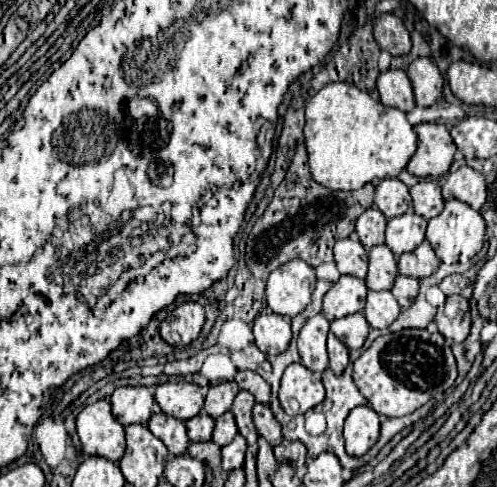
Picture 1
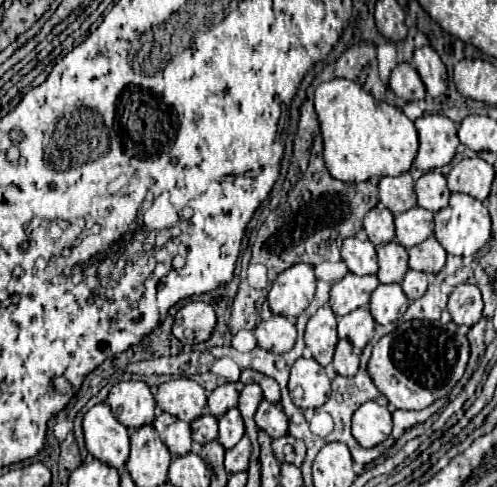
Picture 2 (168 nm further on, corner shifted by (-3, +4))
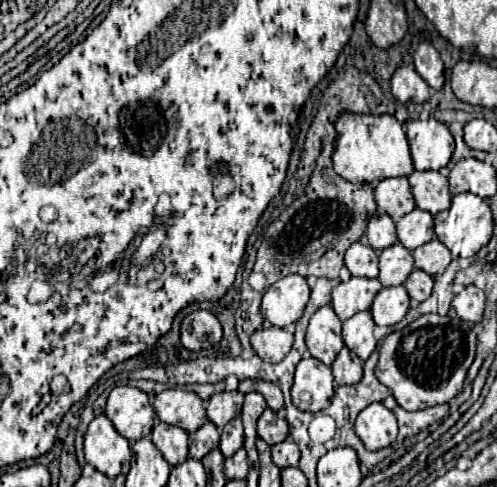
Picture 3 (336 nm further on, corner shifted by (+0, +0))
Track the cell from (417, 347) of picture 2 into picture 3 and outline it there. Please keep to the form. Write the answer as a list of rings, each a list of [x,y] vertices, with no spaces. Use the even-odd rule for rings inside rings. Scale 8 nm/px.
[[[419,317],[403,331],[393,331],[383,339],[375,377],[393,393],[397,405],[405,411],[419,411],[447,403],[461,391],[467,369],[475,357],[477,339],[471,329],[473,323],[459,321],[457,317]]]

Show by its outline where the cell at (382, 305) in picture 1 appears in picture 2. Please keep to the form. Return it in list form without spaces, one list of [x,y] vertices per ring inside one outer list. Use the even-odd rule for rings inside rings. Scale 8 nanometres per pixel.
[[[398,283],[392,285],[378,285],[370,299],[370,313],[380,325],[394,323],[400,319],[408,309],[408,297],[404,295]]]

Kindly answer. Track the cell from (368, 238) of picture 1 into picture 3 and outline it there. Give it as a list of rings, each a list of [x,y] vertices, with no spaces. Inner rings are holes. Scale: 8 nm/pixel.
[[[387,213],[373,215],[367,225],[367,237],[369,237],[369,245],[375,251],[383,251],[383,249],[391,247],[393,243],[397,243],[393,219]]]

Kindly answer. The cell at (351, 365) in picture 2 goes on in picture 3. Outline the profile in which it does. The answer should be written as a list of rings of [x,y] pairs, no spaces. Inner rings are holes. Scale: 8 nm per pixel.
[[[343,347],[331,365],[331,371],[337,385],[355,385],[363,377],[363,361]]]

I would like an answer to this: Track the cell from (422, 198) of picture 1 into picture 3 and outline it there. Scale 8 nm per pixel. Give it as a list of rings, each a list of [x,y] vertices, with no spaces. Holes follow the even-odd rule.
[[[413,171],[409,183],[415,197],[415,205],[419,209],[429,211],[431,215],[449,209],[451,205],[449,183],[447,177],[443,177],[439,171]]]

